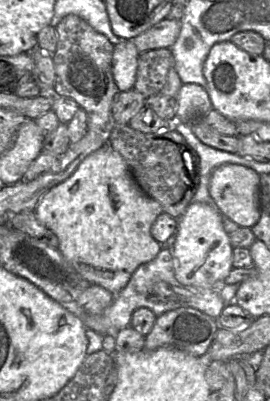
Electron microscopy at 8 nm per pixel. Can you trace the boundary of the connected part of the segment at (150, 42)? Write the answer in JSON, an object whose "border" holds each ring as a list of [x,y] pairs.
{"border":[[[165,18],[132,39],[140,54],[153,49],[170,48],[179,37],[181,22]]]}

